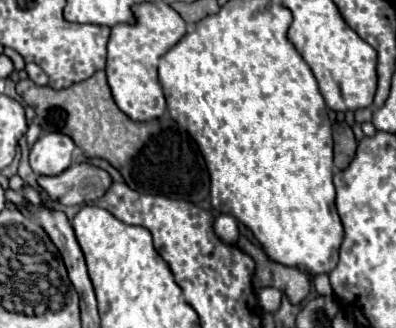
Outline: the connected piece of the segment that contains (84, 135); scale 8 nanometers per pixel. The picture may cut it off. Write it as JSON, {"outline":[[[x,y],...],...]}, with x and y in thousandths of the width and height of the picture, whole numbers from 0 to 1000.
{"outline":[[[247,216],[237,235],[152,277],[121,259],[86,259],[76,241],[56,241],[40,253],[40,277],[61,314],[86,332],[116,399],[172,412],[217,479],[268,485],[303,521],[328,576],[348,588],[465,607],[495,625],[525,607],[530,540],[485,418],[429,357],[374,375],[343,375],[318,357],[283,302],[263,216]]]}

